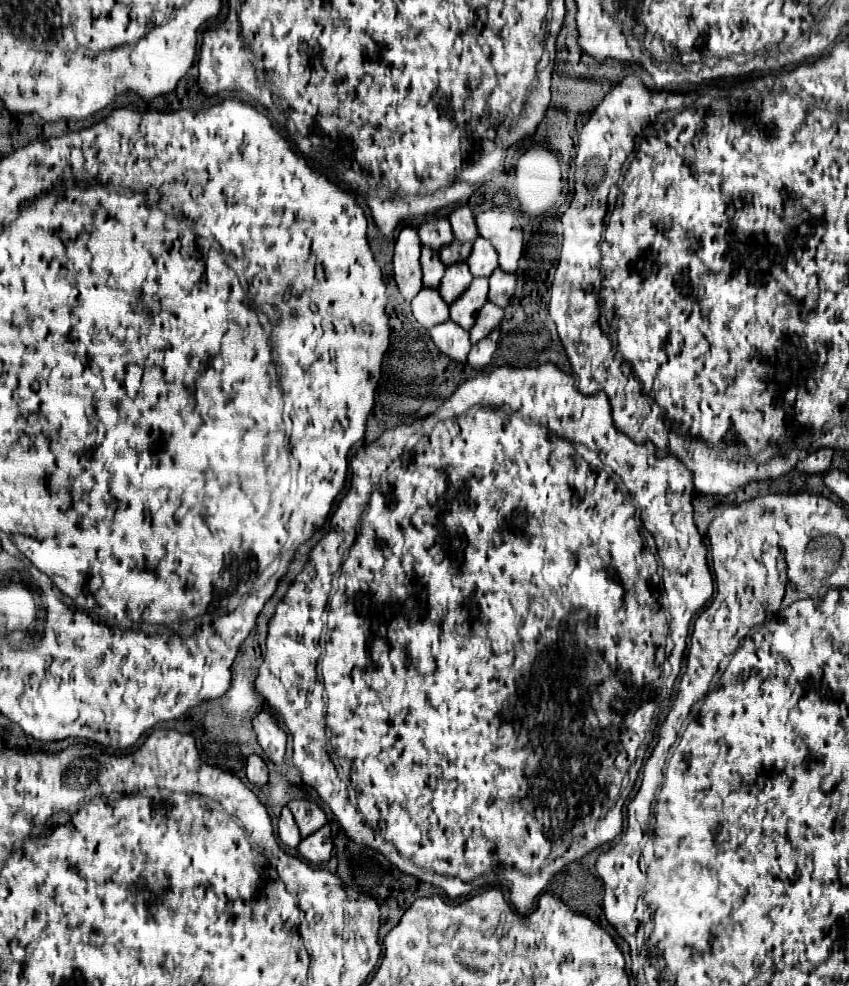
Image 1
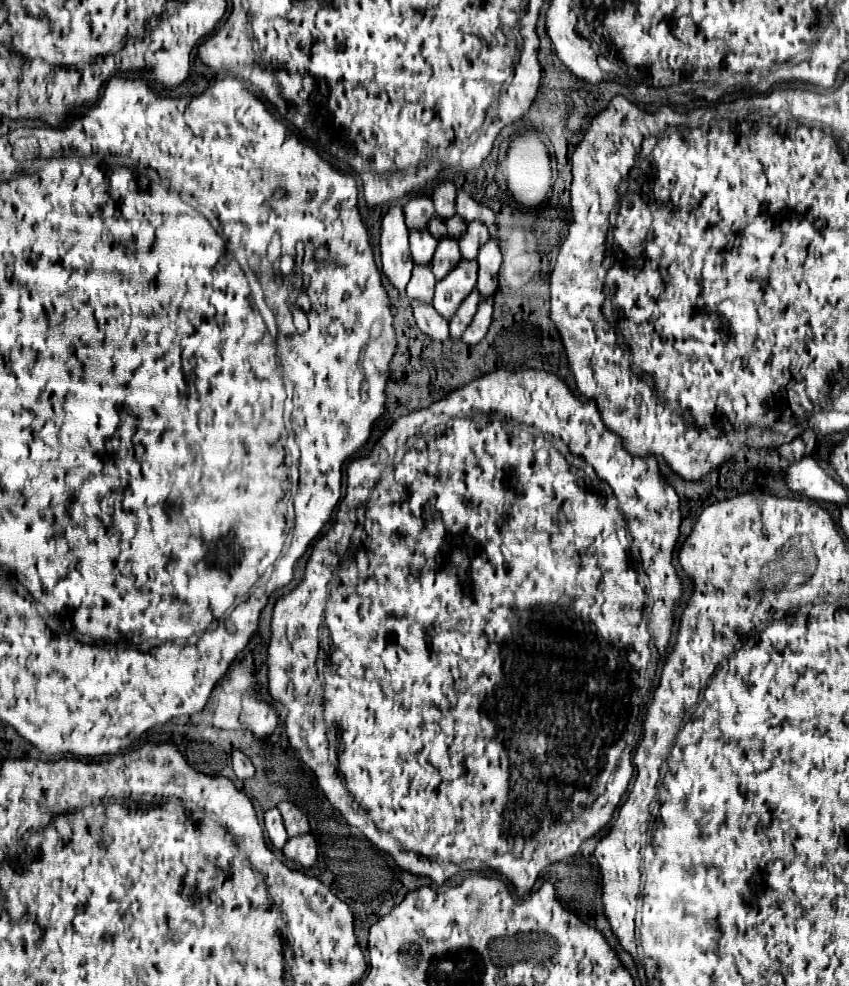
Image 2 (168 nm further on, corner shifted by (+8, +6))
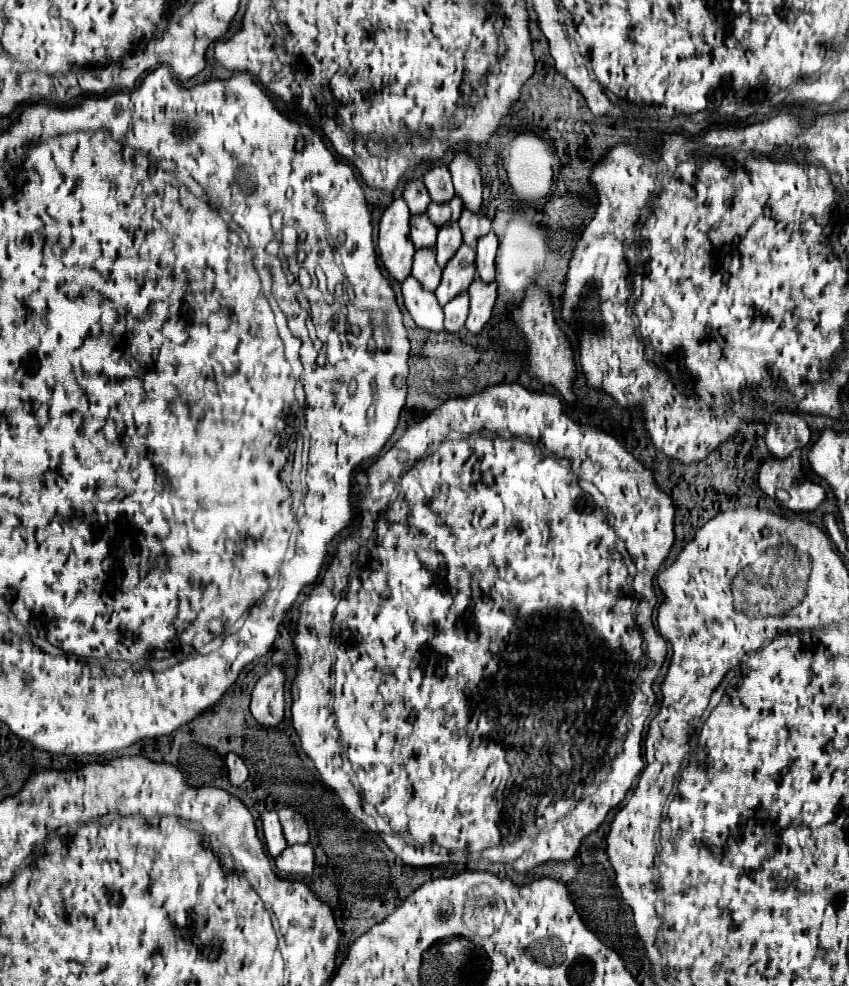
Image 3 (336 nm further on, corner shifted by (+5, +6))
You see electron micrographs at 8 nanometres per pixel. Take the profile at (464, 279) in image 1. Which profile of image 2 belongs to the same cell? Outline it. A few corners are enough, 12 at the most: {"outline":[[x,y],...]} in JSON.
{"outline":[[454,237],[438,241],[432,273],[440,281],[460,261]]}

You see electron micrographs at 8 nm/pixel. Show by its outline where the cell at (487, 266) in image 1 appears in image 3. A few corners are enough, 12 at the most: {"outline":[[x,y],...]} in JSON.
{"outline":[[463,209],[459,227],[463,243],[475,247],[491,231],[485,215]]}

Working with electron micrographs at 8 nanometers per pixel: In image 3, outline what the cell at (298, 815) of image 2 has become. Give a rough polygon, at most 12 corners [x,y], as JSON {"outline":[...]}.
{"outline":[[303,815],[279,817],[289,845],[307,843],[309,829]]}

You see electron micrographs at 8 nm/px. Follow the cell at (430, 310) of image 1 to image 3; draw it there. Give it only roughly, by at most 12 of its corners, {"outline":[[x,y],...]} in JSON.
{"outline":[[433,249],[415,251],[411,275],[435,291],[441,269]]}

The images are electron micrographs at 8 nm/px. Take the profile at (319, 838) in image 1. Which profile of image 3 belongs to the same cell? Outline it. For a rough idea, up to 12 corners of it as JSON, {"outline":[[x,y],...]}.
{"outline":[[289,845],[275,865],[287,875],[311,875],[313,845]]}

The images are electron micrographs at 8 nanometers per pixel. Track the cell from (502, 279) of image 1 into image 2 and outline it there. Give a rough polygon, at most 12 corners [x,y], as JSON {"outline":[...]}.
{"outline":[[494,239],[478,253],[478,285],[482,297],[494,295],[502,253]]}

